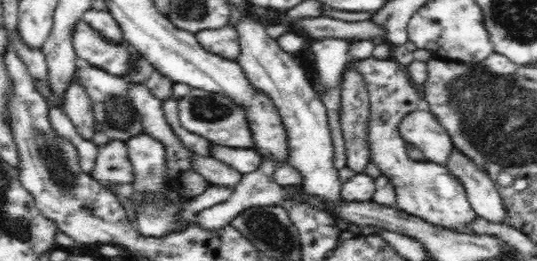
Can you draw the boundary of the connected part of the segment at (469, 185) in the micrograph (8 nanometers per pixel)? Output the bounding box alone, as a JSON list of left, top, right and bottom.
[445,148,507,223]

